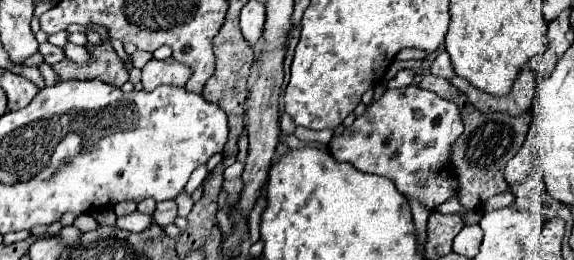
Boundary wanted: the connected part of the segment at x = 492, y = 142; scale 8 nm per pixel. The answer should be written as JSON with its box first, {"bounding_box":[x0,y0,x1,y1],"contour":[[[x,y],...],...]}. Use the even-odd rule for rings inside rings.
{"bounding_box":[421,74,533,210],"contour":[[[429,74],[429,76],[425,76],[421,80],[421,88],[427,88],[427,90],[439,94],[445,100],[453,100],[459,106],[459,110],[461,110],[465,132],[455,140],[453,152],[451,152],[451,162],[453,162],[455,172],[459,176],[459,188],[461,188],[459,190],[459,202],[467,210],[473,210],[473,208],[483,206],[485,200],[491,198],[493,194],[505,192],[507,190],[507,182],[503,178],[503,168],[505,168],[507,160],[513,158],[519,152],[521,144],[525,142],[533,112],[527,110],[527,112],[523,112],[519,116],[499,114],[499,112],[483,114],[483,112],[475,110],[475,106],[471,106],[465,100],[465,94],[461,90],[457,90],[455,86],[451,86],[449,80],[433,76],[433,74]]]}

